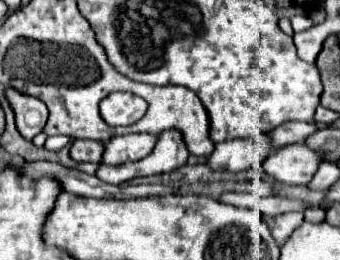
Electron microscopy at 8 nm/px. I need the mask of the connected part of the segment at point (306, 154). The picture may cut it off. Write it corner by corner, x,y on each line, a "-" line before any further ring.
295,144
275,150
255,172
265,170
269,176
285,184
309,184
319,162
319,152
311,150
307,144

